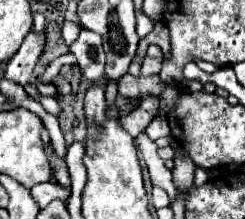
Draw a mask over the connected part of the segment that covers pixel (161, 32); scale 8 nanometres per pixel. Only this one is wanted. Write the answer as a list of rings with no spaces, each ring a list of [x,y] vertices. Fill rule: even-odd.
[[[162,20],[156,23],[154,30],[152,30],[148,36],[140,39],[136,55],[144,58],[146,56],[148,46],[158,42],[159,46],[162,48],[164,58],[168,58],[168,56],[170,56],[169,30]]]

